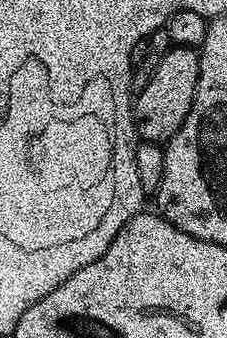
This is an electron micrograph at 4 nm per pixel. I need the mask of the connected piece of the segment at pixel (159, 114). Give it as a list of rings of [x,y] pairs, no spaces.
[[[171,45],[164,60],[160,60],[160,64],[156,64],[156,72],[152,72],[148,84],[140,87],[132,102],[134,129],[141,141],[159,144],[170,141],[170,137],[178,131],[180,124],[184,124],[184,120],[192,108],[196,80],[199,76],[198,50],[192,46]]]

